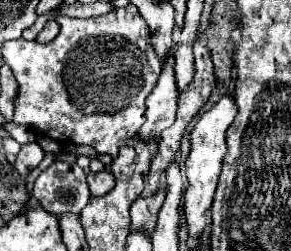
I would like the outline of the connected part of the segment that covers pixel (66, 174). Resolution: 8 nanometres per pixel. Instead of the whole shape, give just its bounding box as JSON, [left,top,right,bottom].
[32,161,90,215]

